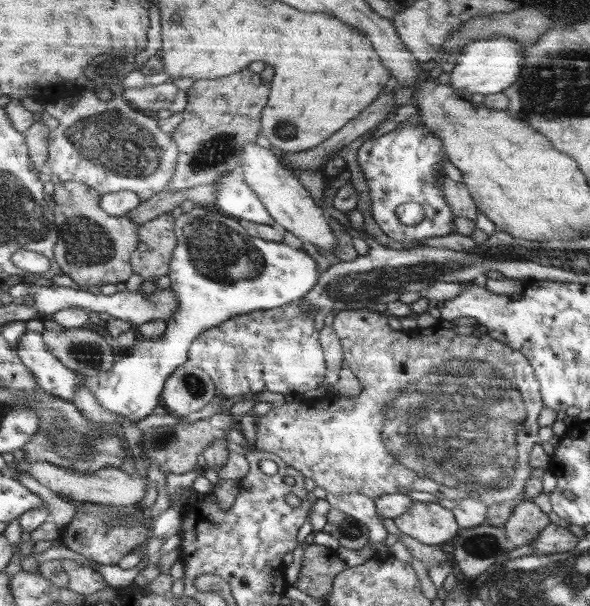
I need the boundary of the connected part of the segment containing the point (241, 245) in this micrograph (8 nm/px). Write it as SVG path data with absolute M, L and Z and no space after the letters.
M196 205L189 212L182 213L176 218L176 236L177 250L172 262L170 282L171 290L177 294L177 313L173 315L173 319L169 320L166 334L161 339L144 339L136 342L130 353L119 357L113 370L99 374L99 376L88 376L85 380L79 380L78 372L69 368L55 353L51 352L43 333L29 330L21 338L18 351L21 359L37 375L39 385L43 389L57 396L75 400L77 387L85 383L99 397L101 405L123 415L125 420L133 420L137 423L147 418L163 402L164 390L169 378L177 372L177 367L187 360L187 350L191 342L201 336L201 332L215 328L233 316L293 303L303 298L317 283L317 266L305 254L303 248L293 248L284 242L273 242L251 236L247 240L247 236L243 236L242 222L225 215L216 208Z

